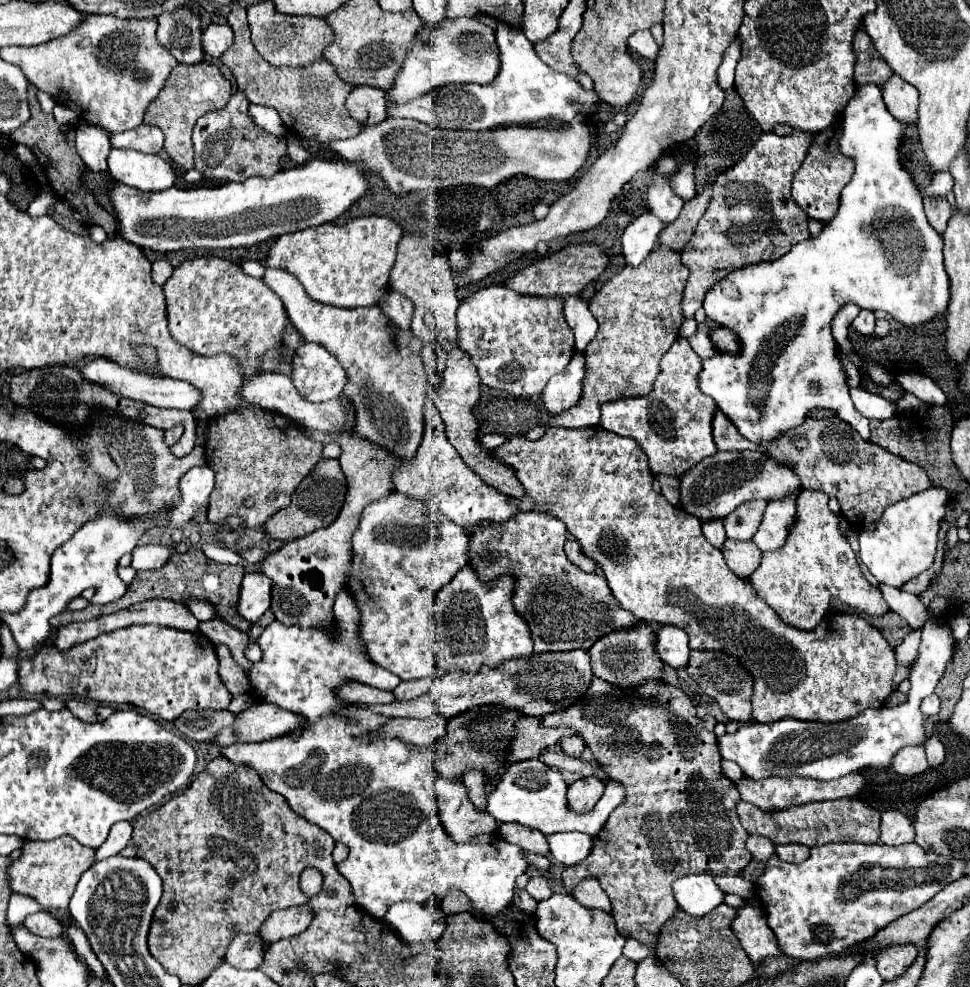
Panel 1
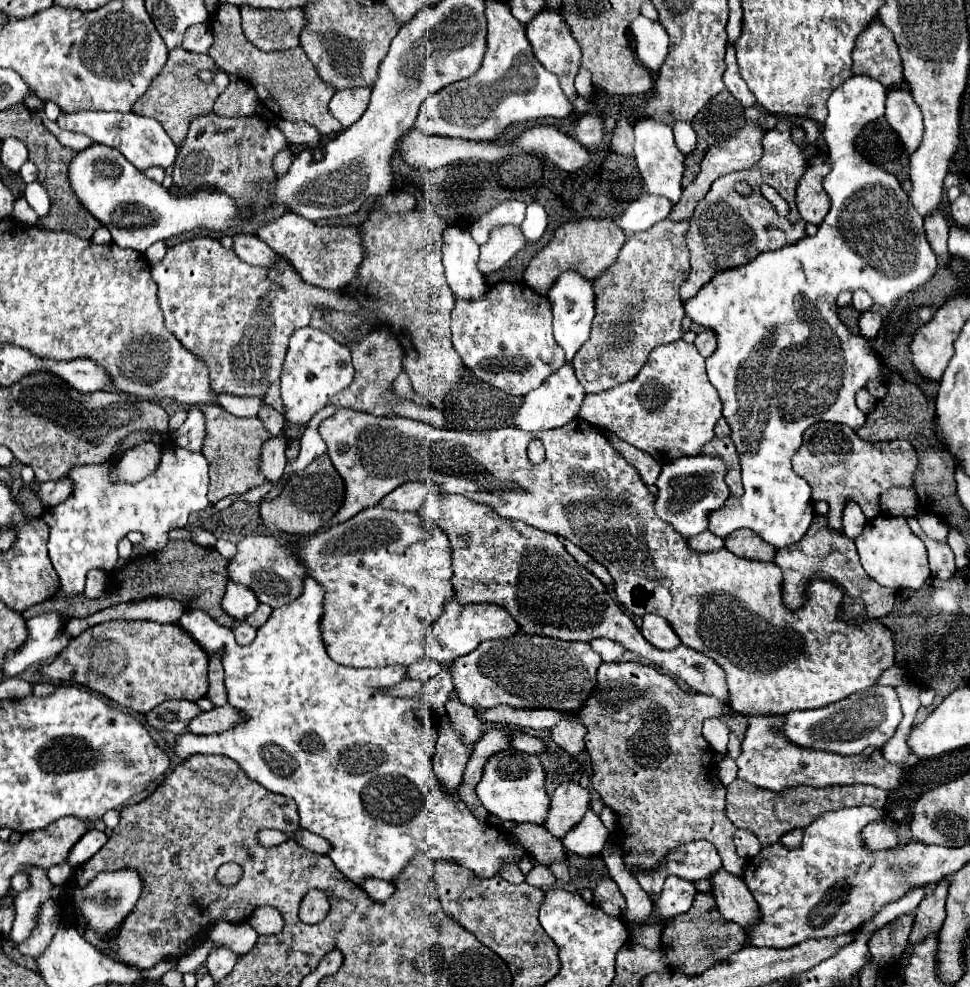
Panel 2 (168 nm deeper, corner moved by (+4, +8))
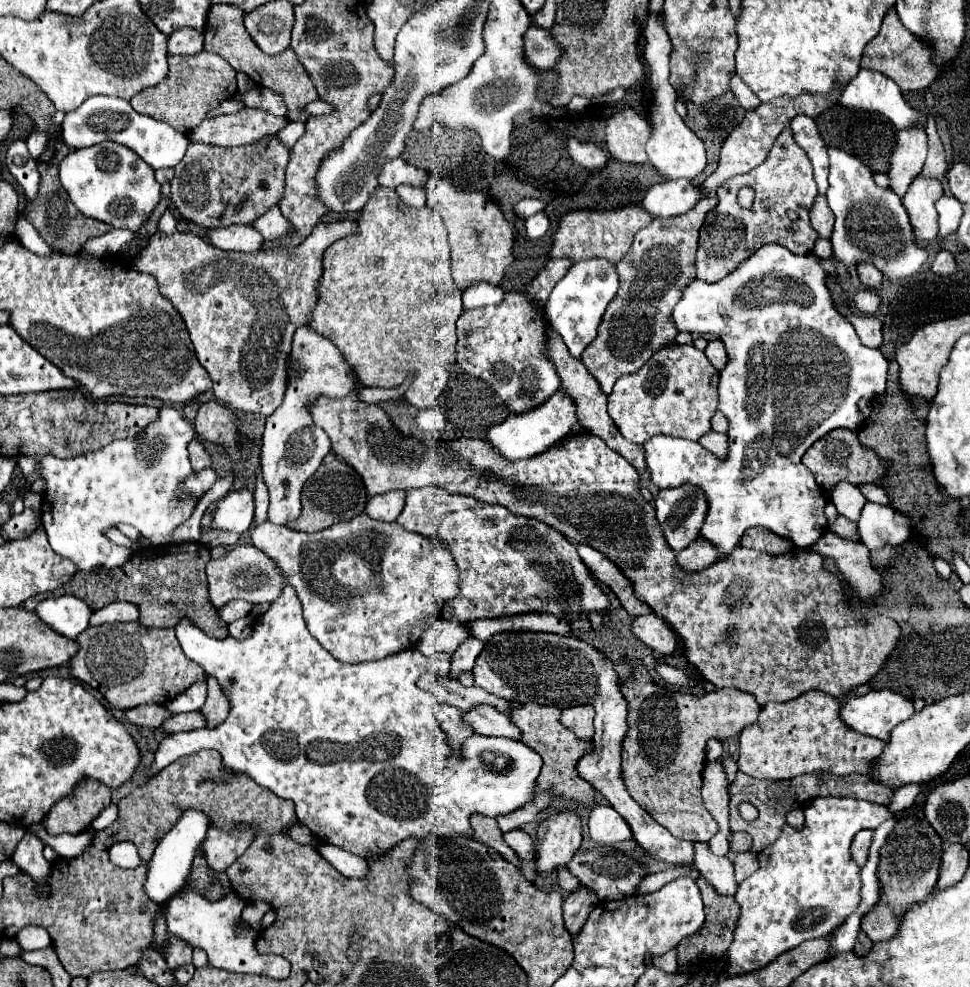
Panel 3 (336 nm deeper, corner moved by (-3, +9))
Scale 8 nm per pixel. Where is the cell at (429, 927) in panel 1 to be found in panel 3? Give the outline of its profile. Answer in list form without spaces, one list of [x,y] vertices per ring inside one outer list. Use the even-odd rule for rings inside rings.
[[[319,843],[317,851],[325,861],[329,861],[345,877],[357,879],[357,877],[367,875],[367,861],[363,857],[357,857],[357,855],[341,849],[341,847],[329,845],[329,843]]]

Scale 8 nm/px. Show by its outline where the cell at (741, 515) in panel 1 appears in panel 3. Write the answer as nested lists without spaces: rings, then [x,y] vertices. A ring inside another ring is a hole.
[[[707,431],[699,443],[717,455],[725,455],[725,451],[727,451],[727,435],[721,435],[715,431]]]

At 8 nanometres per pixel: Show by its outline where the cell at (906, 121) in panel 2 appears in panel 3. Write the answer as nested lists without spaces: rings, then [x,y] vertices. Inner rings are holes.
[[[909,129],[897,133],[897,145],[893,149],[889,161],[889,189],[903,197],[913,183],[913,179],[921,173],[927,157],[927,133],[923,129]]]

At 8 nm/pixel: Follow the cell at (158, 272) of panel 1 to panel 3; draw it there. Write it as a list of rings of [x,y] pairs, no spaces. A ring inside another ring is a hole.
[[[169,209],[161,215],[161,219],[159,219],[159,229],[165,231],[165,233],[175,233],[175,231],[177,231],[177,229],[175,229],[175,217],[173,217],[173,213],[171,213]]]

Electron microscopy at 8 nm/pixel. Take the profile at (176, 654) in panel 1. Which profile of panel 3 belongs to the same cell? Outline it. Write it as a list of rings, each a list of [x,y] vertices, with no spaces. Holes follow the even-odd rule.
[[[135,621],[87,627],[79,637],[79,651],[71,659],[71,675],[101,691],[115,709],[133,709],[143,703],[163,705],[205,673],[181,649],[173,629],[145,629]]]

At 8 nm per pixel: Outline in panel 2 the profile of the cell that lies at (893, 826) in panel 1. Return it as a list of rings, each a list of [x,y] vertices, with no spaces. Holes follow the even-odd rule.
[[[874,820],[874,822],[866,824],[862,830],[862,838],[864,838],[866,848],[872,848],[872,850],[894,848],[898,844],[896,830],[892,828],[892,824],[888,820]]]

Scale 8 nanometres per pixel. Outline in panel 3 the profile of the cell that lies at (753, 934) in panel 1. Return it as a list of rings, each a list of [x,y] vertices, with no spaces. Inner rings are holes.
[[[697,841],[693,843],[695,855],[693,855],[693,865],[699,869],[705,879],[717,889],[721,895],[735,895],[737,893],[737,883],[733,875],[733,863],[727,857],[713,855],[709,849],[709,843]]]

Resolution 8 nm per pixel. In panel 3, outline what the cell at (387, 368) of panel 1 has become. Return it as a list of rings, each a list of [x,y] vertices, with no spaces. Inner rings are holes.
[[[233,225],[233,227],[217,227],[209,229],[205,239],[213,247],[221,247],[225,251],[259,251],[263,237],[251,225]]]

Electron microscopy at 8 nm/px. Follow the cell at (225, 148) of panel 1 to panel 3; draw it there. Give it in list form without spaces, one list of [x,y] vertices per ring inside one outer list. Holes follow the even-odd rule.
[[[277,137],[261,139],[257,145],[217,149],[205,143],[189,143],[185,157],[175,167],[175,177],[171,181],[171,201],[181,217],[203,225],[203,227],[229,227],[235,223],[251,223],[261,211],[271,205],[277,205],[285,185],[285,167],[287,167],[287,149],[277,141]]]

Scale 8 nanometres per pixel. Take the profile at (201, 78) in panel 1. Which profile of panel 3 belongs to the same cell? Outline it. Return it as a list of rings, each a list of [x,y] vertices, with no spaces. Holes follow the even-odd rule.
[[[201,51],[197,55],[169,55],[169,73],[167,77],[131,99],[131,107],[141,115],[149,115],[157,121],[171,125],[175,131],[189,131],[205,119],[205,115],[219,107],[223,101],[231,99],[237,93],[235,69],[217,53]]]

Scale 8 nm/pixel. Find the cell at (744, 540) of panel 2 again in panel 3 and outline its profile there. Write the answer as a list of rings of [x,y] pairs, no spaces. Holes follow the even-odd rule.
[[[751,527],[749,531],[745,531],[741,545],[749,549],[759,549],[771,555],[781,555],[793,547],[789,539],[783,539],[765,527]]]

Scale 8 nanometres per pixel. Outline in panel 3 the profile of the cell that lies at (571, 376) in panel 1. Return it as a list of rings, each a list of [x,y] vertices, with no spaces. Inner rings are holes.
[[[557,391],[551,399],[547,399],[541,407],[537,407],[535,411],[527,411],[525,415],[511,415],[507,417],[503,423],[493,425],[487,429],[485,433],[485,441],[491,445],[491,449],[495,453],[499,453],[507,463],[515,463],[515,461],[523,461],[523,459],[531,459],[535,455],[545,453],[547,449],[551,449],[555,443],[559,443],[561,439],[565,439],[567,431],[577,423],[575,417],[575,407],[573,401],[563,395],[561,391]]]

